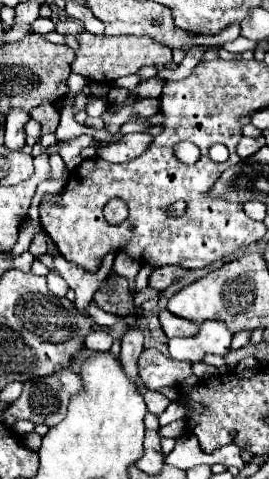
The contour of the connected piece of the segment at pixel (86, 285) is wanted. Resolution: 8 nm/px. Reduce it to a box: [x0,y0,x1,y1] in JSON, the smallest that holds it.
[54,253,115,315]

